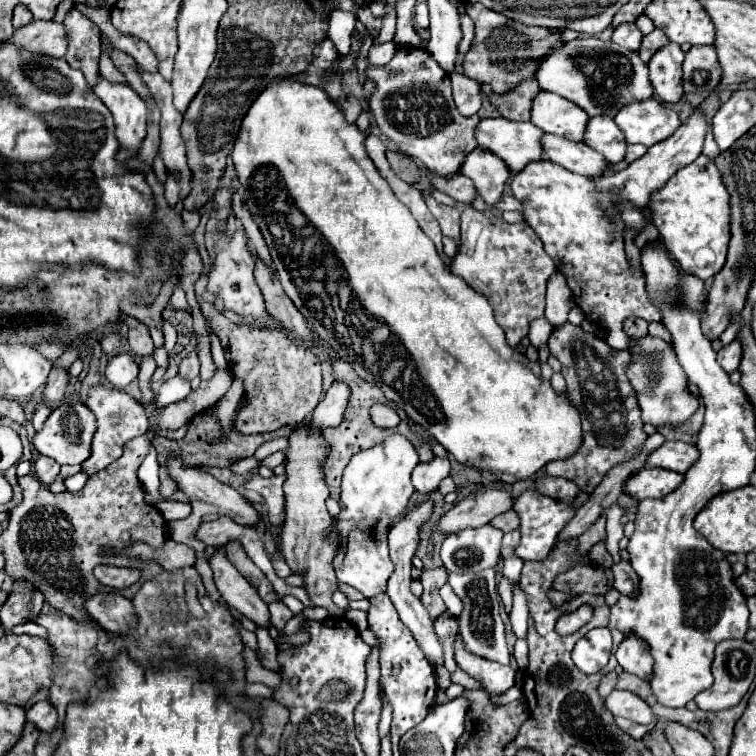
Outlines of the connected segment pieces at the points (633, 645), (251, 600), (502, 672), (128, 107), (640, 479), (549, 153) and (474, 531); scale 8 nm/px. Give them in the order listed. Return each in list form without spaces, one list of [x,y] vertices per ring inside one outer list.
[[[627,636],[621,646],[615,652],[619,666],[629,672],[639,676],[641,680],[651,680],[653,678],[653,658],[649,654],[649,646],[645,640],[637,636]]]
[[[217,548],[217,554],[211,556],[211,568],[215,574],[215,584],[221,598],[237,612],[245,614],[261,628],[271,626],[271,616],[267,604],[259,598],[257,590],[239,574],[239,570],[227,560],[225,550]]]
[[[461,636],[455,642],[455,662],[481,684],[481,688],[489,694],[489,698],[507,692],[515,684],[515,672],[511,670],[511,666],[503,666],[491,660],[477,658],[475,654],[469,654],[467,650],[463,650]]]
[[[105,78],[93,90],[101,102],[111,110],[115,120],[115,136],[121,150],[137,154],[145,134],[147,134],[147,108],[137,92],[129,86],[109,84]]]
[[[647,466],[641,472],[637,472],[635,476],[631,476],[625,482],[623,490],[625,490],[625,494],[629,494],[631,498],[637,498],[637,500],[663,498],[663,496],[671,494],[681,482],[683,482],[683,474],[679,474],[679,472]]]
[[[553,134],[543,136],[543,148],[545,148],[547,160],[561,164],[563,168],[567,168],[571,172],[577,172],[577,174],[583,174],[589,178],[603,176],[603,172],[609,166],[609,162],[605,162],[605,158],[601,158],[601,154],[597,154],[587,144],[569,142],[569,140],[553,136]]]
[[[491,524],[449,534],[441,546],[447,572],[477,572],[495,568],[499,562],[503,532]]]

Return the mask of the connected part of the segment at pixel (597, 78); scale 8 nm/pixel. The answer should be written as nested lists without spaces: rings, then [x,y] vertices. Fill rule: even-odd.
[[[581,36],[573,42],[567,42],[563,48],[557,48],[547,58],[543,58],[539,64],[537,82],[545,92],[555,92],[575,102],[589,116],[605,114],[615,118],[621,106],[653,98],[647,64],[641,62],[639,54],[625,50],[615,42],[603,42],[593,36]]]

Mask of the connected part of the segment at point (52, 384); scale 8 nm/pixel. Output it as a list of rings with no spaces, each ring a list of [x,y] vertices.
[[[53,366],[49,374],[49,382],[45,386],[45,400],[53,404],[61,402],[67,392],[67,384],[69,384],[69,368]]]

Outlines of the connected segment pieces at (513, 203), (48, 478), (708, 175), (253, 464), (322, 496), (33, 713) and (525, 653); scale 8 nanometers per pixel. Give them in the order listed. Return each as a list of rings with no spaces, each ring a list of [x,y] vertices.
[[[503,194],[501,196],[501,200],[499,200],[499,204],[497,204],[497,210],[517,210],[517,212],[523,212],[523,206],[521,206],[521,202],[515,198],[515,196],[511,196],[511,194]]]
[[[39,456],[35,460],[35,464],[33,464],[33,472],[35,472],[39,482],[49,486],[57,478],[57,474],[59,474],[59,464],[55,460],[47,458],[47,456]]]
[[[701,154],[695,162],[679,170],[653,196],[649,208],[653,212],[653,224],[659,228],[665,246],[685,272],[695,274],[701,280],[709,280],[723,268],[731,238],[731,208],[729,192],[713,160]]]
[[[245,458],[245,460],[235,462],[235,466],[231,466],[231,470],[233,472],[251,472],[251,470],[259,468],[259,464],[261,464],[261,460],[257,460],[257,458]]]
[[[309,420],[299,422],[295,426],[291,426],[291,436],[289,436],[289,448],[287,448],[287,480],[285,480],[285,526],[283,526],[283,550],[281,556],[287,560],[287,564],[291,566],[291,570],[295,574],[301,574],[305,580],[305,588],[311,596],[311,600],[315,602],[315,606],[329,606],[329,616],[345,616],[345,610],[337,608],[331,600],[331,594],[337,590],[337,578],[333,572],[333,554],[337,552],[337,542],[327,540],[325,534],[329,534],[329,528],[333,528],[333,518],[329,516],[327,508],[325,508],[325,500],[329,498],[329,488],[325,484],[325,476],[323,476],[323,464],[325,458],[329,454],[329,444],[323,440],[323,432],[321,428],[309,424]]]
[[[47,700],[37,702],[29,710],[25,710],[25,718],[27,718],[27,722],[35,724],[37,730],[41,730],[41,732],[51,732],[57,724],[57,712]]]
[[[517,640],[515,650],[513,650],[513,656],[515,656],[515,660],[517,660],[519,668],[521,668],[521,670],[525,670],[527,660],[529,660],[529,650],[527,650],[527,642],[525,642],[525,640]]]

